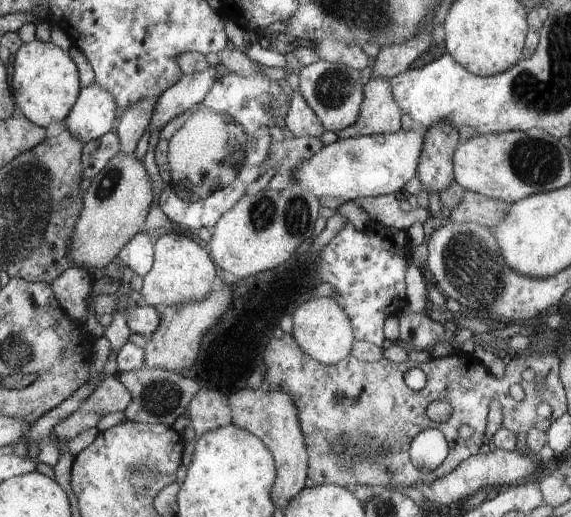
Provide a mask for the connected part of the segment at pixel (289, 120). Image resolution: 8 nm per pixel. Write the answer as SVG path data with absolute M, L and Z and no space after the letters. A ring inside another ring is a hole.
M299 90L293 91L289 98L290 107L286 115L282 118L282 122L286 123L286 127L291 131L294 137L312 136L320 138L325 132L318 115L316 115Z

